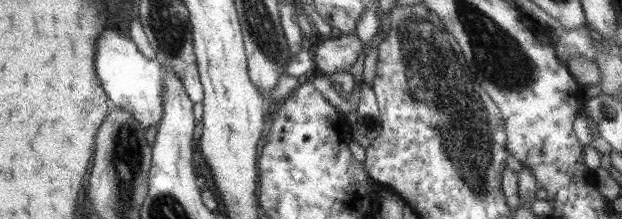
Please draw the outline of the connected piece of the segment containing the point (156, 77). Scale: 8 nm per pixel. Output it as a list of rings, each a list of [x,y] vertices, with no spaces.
[[[105,29],[101,33],[97,49],[96,73],[109,99],[118,108],[132,113],[145,131],[150,127],[159,127],[161,121],[158,120],[164,111],[161,63],[145,58],[129,36],[125,37],[115,29]]]

